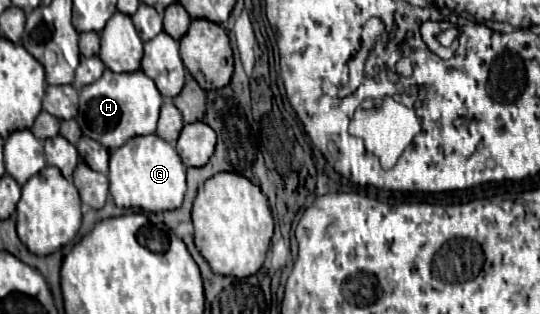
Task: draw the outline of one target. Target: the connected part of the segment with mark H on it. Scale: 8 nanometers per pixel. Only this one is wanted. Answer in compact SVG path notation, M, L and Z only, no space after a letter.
M106 69L96 83L90 83L80 91L80 115L76 121L86 137L96 139L108 151L114 151L136 135L154 133L160 105L162 95L144 71L112 73Z

